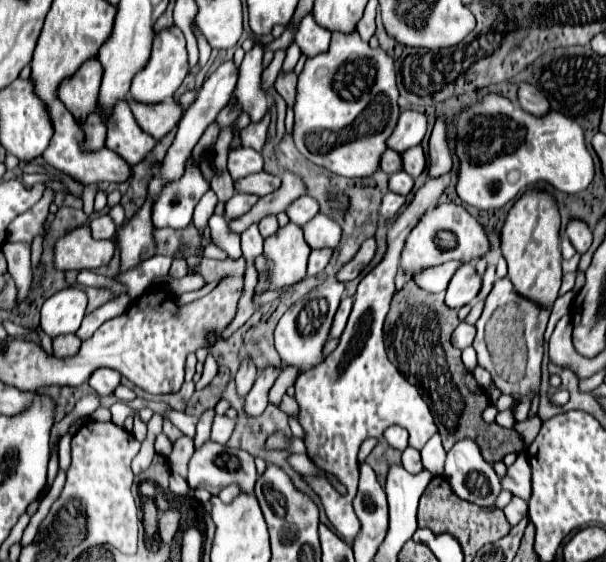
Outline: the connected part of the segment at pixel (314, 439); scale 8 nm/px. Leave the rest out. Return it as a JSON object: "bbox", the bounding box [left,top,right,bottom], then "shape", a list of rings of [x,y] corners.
{"bbox":[295,173,451,541],"shape":[[[451,173],[433,177],[415,193],[413,201],[407,205],[407,209],[397,217],[397,221],[389,229],[387,235],[389,249],[385,259],[359,283],[357,293],[353,297],[355,299],[353,311],[337,349],[321,365],[317,365],[317,369],[299,375],[295,383],[295,399],[301,407],[299,423],[305,429],[307,455],[323,471],[337,475],[339,481],[347,487],[347,495],[339,495],[327,483],[327,479],[321,477],[307,477],[307,483],[321,497],[329,521],[345,541],[355,541],[355,537],[361,531],[361,523],[353,509],[353,499],[357,495],[357,481],[359,481],[359,463],[357,463],[359,445],[367,437],[381,437],[383,431],[391,425],[405,427],[409,431],[409,445],[415,449],[423,449],[423,445],[437,433],[437,425],[433,421],[427,403],[387,357],[387,349],[383,341],[383,321],[389,311],[391,297],[395,293],[395,275],[399,271],[405,239],[409,237],[411,229],[419,223],[421,215],[437,205],[439,197],[449,185],[449,179]]]}

